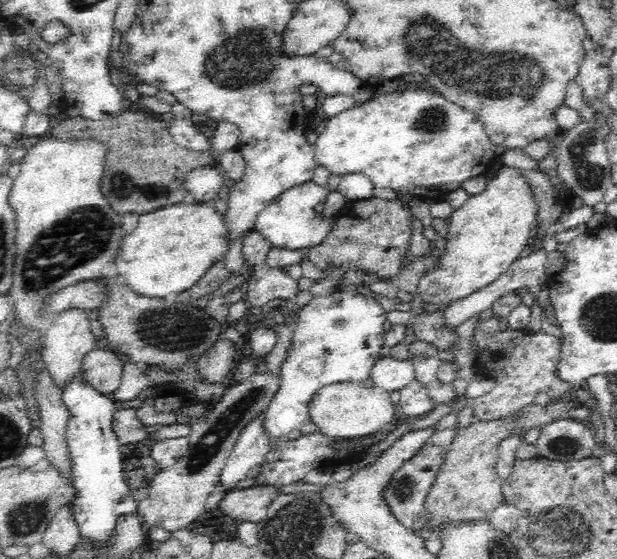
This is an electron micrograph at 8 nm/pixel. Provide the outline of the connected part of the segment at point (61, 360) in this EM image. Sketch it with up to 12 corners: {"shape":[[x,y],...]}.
{"shape":[[86,311],[45,327],[42,359],[62,393],[97,348]]}

